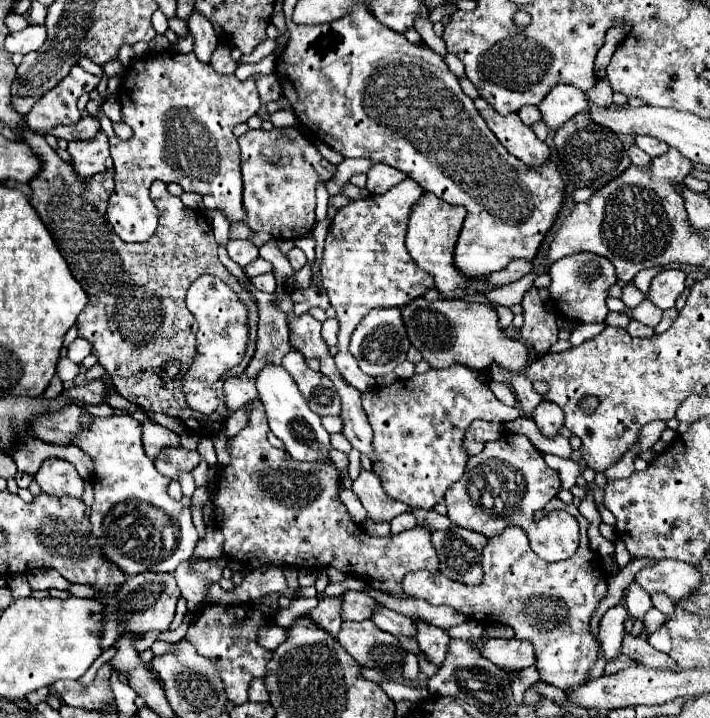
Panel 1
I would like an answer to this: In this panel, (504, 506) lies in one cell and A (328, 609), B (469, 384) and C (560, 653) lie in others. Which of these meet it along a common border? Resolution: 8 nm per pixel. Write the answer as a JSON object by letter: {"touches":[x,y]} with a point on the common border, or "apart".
{"A":"apart","B":{"touches":[458,479]},"C":{"touches":[507,528]}}

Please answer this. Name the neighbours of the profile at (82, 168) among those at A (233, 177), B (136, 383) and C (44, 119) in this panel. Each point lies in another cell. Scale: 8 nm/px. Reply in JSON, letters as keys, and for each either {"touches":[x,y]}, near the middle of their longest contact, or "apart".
{"A":{"touches":[109,154]},"B":{"touches":[88,177]},"C":"apart"}

